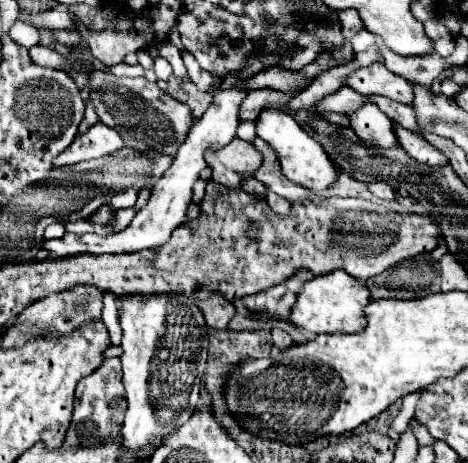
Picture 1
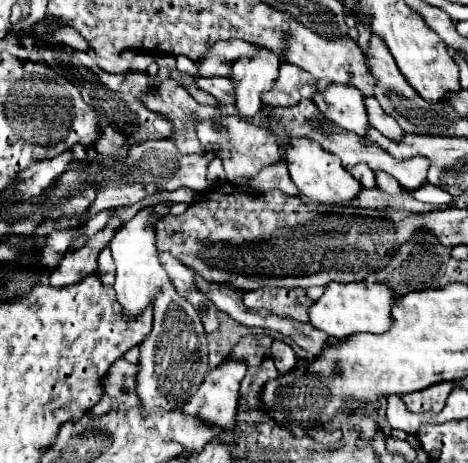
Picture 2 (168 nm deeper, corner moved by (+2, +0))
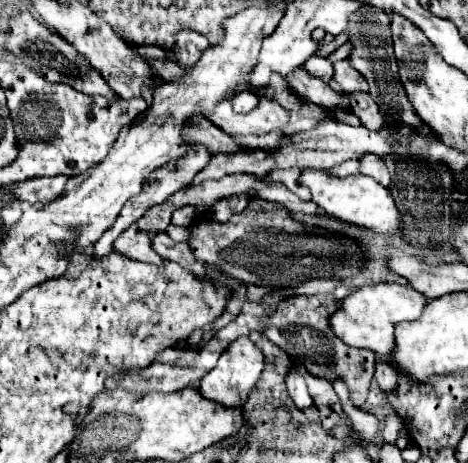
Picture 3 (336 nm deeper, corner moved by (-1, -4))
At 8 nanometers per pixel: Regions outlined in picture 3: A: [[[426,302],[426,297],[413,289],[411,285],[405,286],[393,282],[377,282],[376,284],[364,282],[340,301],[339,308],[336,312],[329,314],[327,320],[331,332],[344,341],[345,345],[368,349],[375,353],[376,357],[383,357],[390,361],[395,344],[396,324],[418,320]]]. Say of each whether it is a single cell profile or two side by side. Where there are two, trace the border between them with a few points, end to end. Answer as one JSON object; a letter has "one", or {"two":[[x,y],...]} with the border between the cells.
{"A":"one"}

